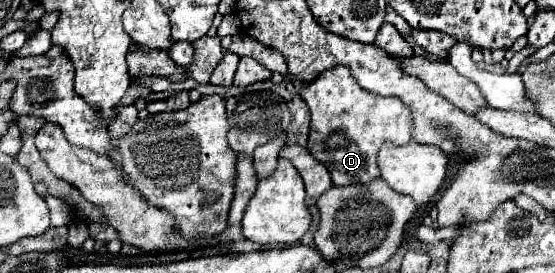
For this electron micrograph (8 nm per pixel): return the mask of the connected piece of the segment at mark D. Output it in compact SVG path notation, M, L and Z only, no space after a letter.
M336 66L322 72L316 80L306 82L300 92L302 100L308 104L312 122L308 150L322 162L336 186L370 182L380 176L376 166L376 154L382 142L390 140L398 146L410 142L412 116L406 104L398 98L382 98L378 94L362 90L350 76L346 66Z

